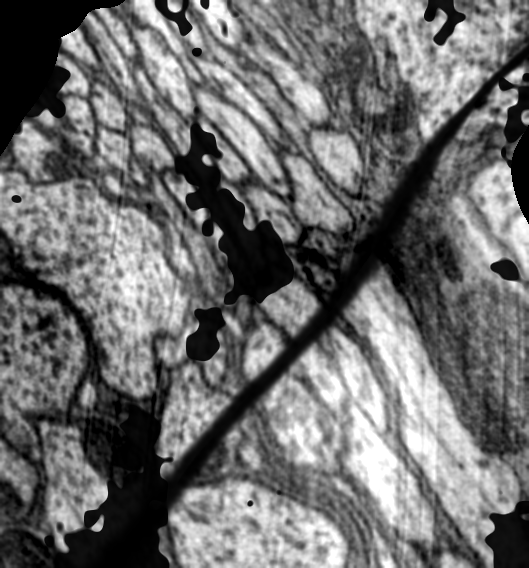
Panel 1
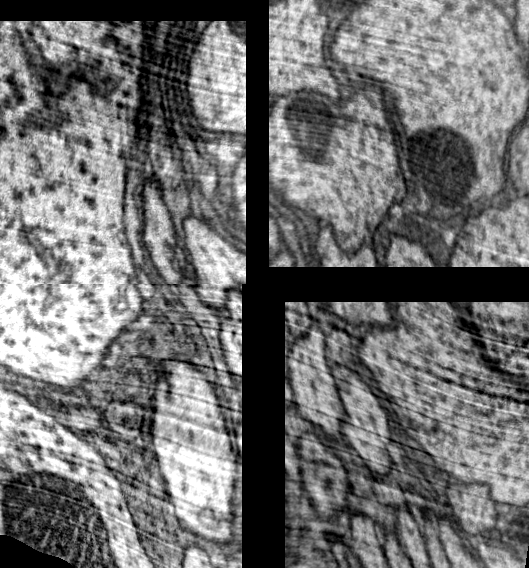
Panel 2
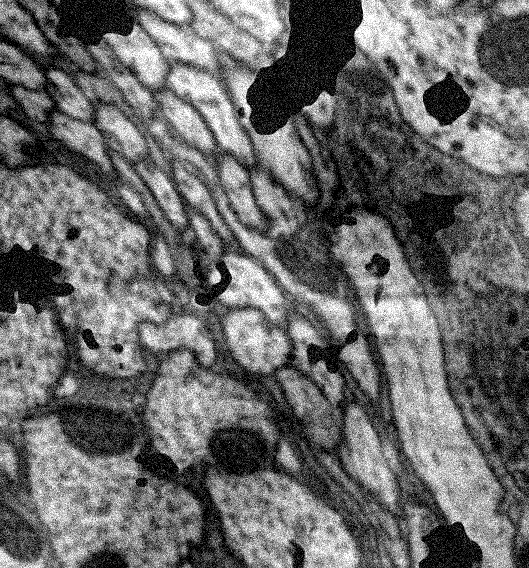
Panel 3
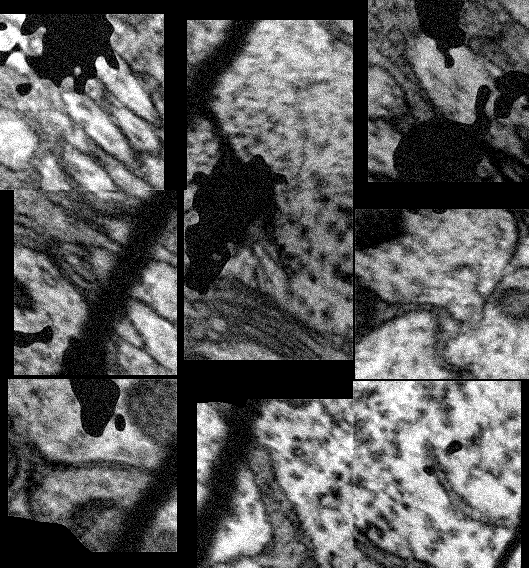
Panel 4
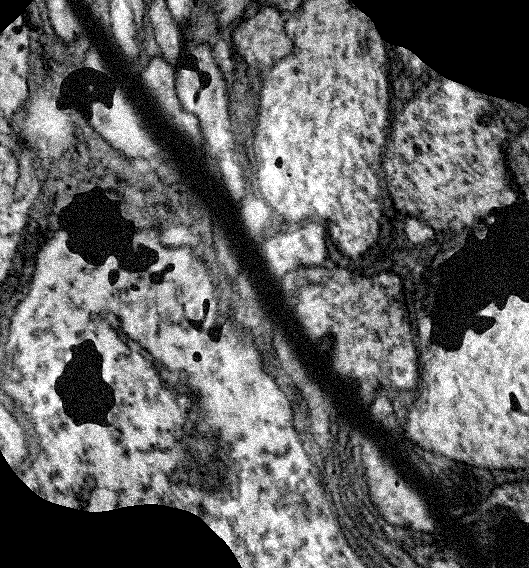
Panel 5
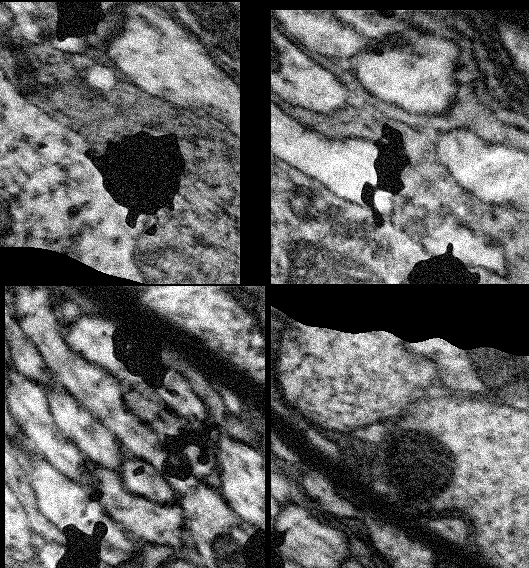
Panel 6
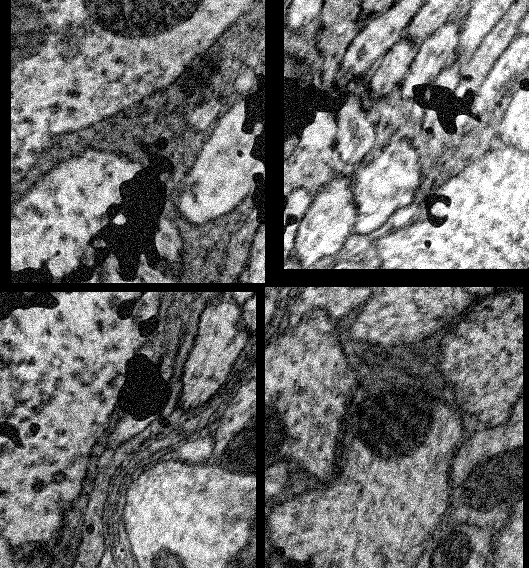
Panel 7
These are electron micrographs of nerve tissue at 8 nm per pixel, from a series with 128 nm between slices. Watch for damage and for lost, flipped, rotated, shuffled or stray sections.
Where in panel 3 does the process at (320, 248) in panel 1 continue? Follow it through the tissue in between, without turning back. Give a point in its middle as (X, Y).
(276, 206)

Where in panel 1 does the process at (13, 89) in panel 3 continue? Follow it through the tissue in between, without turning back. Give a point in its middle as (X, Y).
(78, 111)

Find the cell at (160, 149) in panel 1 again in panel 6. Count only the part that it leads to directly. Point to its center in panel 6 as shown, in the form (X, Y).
(97, 337)

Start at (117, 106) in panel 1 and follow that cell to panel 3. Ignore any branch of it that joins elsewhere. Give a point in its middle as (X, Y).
(61, 88)

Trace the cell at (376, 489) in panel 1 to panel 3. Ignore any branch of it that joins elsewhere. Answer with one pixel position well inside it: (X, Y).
(361, 452)

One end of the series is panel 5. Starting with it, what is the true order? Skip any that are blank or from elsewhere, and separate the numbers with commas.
5, 4, 2, 7, 6, 3, 1

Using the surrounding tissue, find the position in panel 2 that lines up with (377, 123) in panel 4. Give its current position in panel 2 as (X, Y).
(305, 419)

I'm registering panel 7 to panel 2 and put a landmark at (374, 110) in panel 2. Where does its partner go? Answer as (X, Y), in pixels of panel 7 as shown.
(319, 451)

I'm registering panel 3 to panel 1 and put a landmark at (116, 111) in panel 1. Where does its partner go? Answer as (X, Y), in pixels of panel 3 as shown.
(92, 113)

